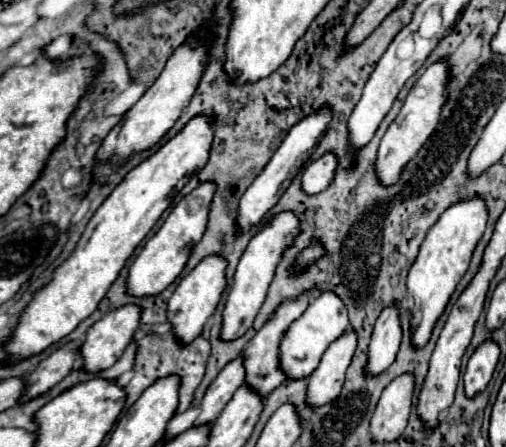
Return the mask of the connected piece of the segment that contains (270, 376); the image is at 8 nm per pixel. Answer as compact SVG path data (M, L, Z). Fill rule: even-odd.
M308 291L308 293L300 295L300 297L294 299L294 301L282 303L282 305L276 309L274 317L254 335L254 339L252 339L252 341L246 345L246 349L242 351L242 363L244 363L244 373L246 373L244 385L248 385L250 391L256 391L262 399L266 399L266 397L284 381L284 373L278 369L278 345L280 345L280 339L282 339L284 331L292 325L294 319L298 319L298 317L304 313L304 309L308 307L308 301L310 301L312 297L314 297L314 293Z

